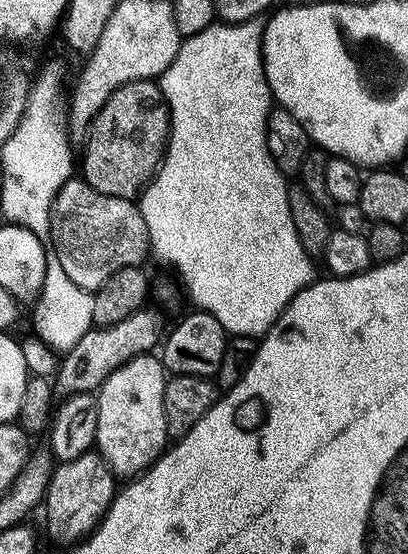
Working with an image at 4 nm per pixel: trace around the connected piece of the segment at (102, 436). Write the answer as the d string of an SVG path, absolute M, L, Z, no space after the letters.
M146 354L137 356L131 362L119 366L103 382L101 388L96 389L97 398L97 438L95 441L96 451L101 453L102 458L109 463L109 468L114 477L133 478L152 466L161 453L166 451L167 441L167 418L163 414L163 390L167 373L165 365L156 355Z

